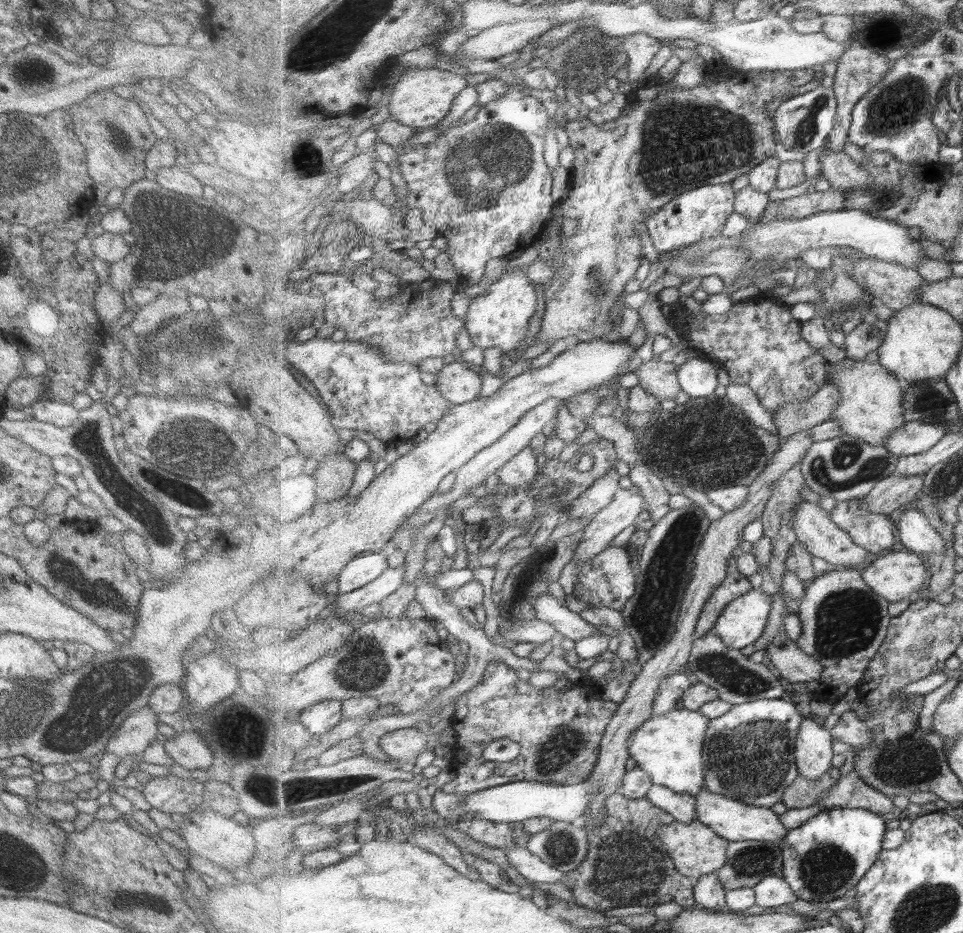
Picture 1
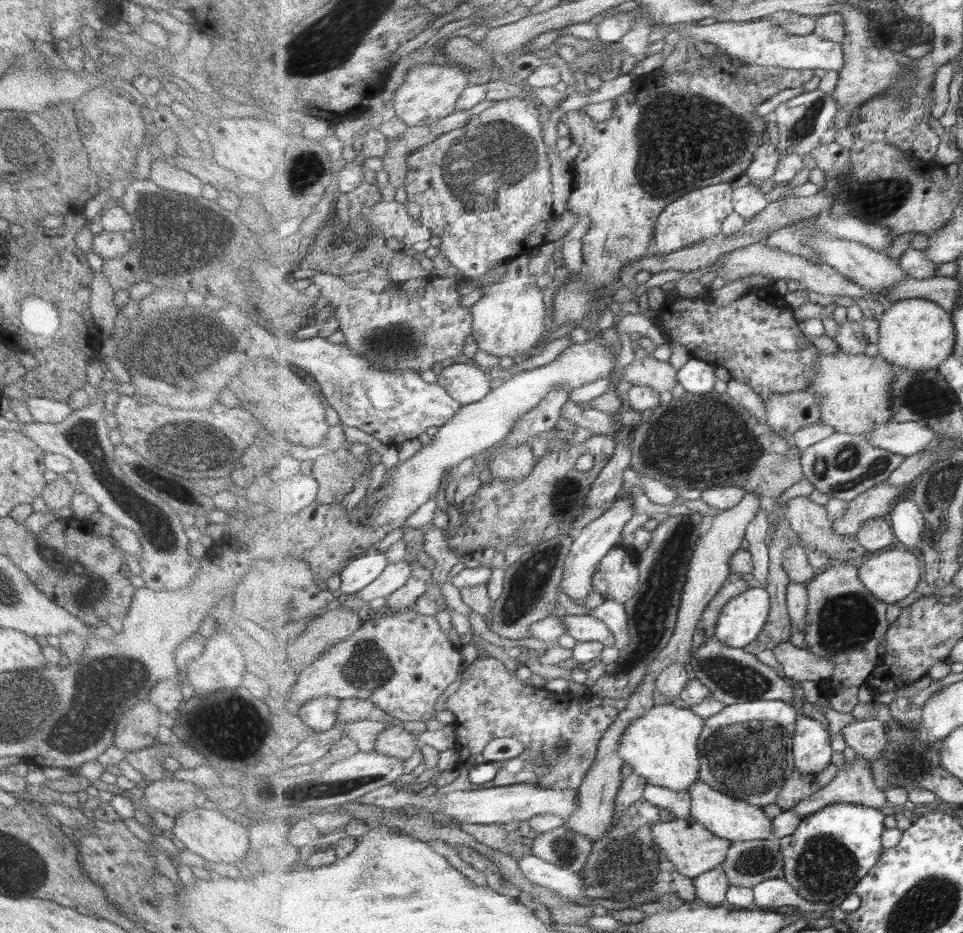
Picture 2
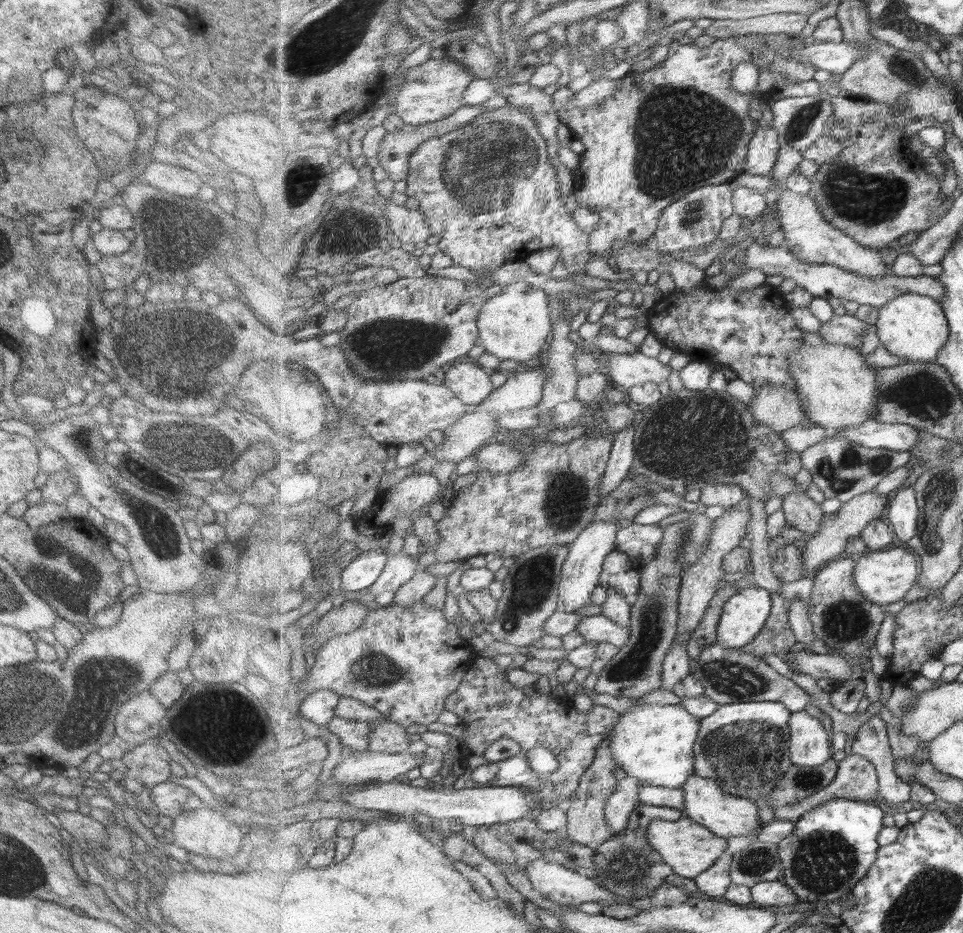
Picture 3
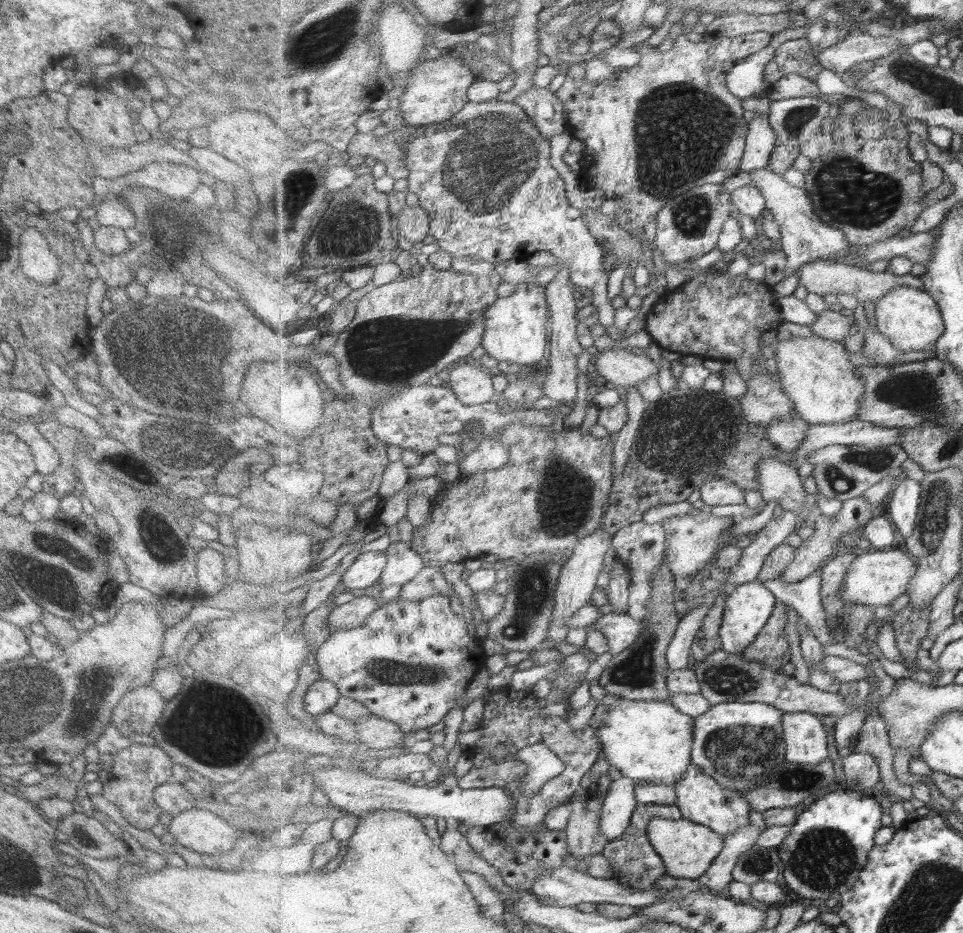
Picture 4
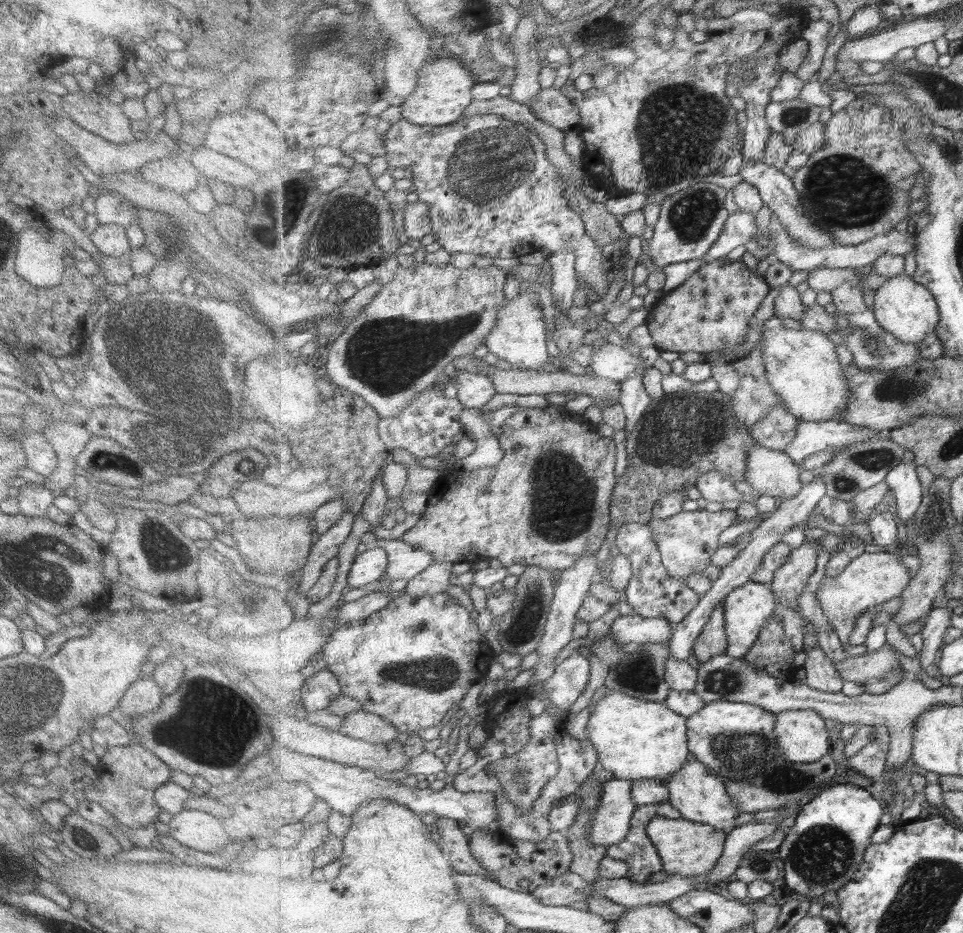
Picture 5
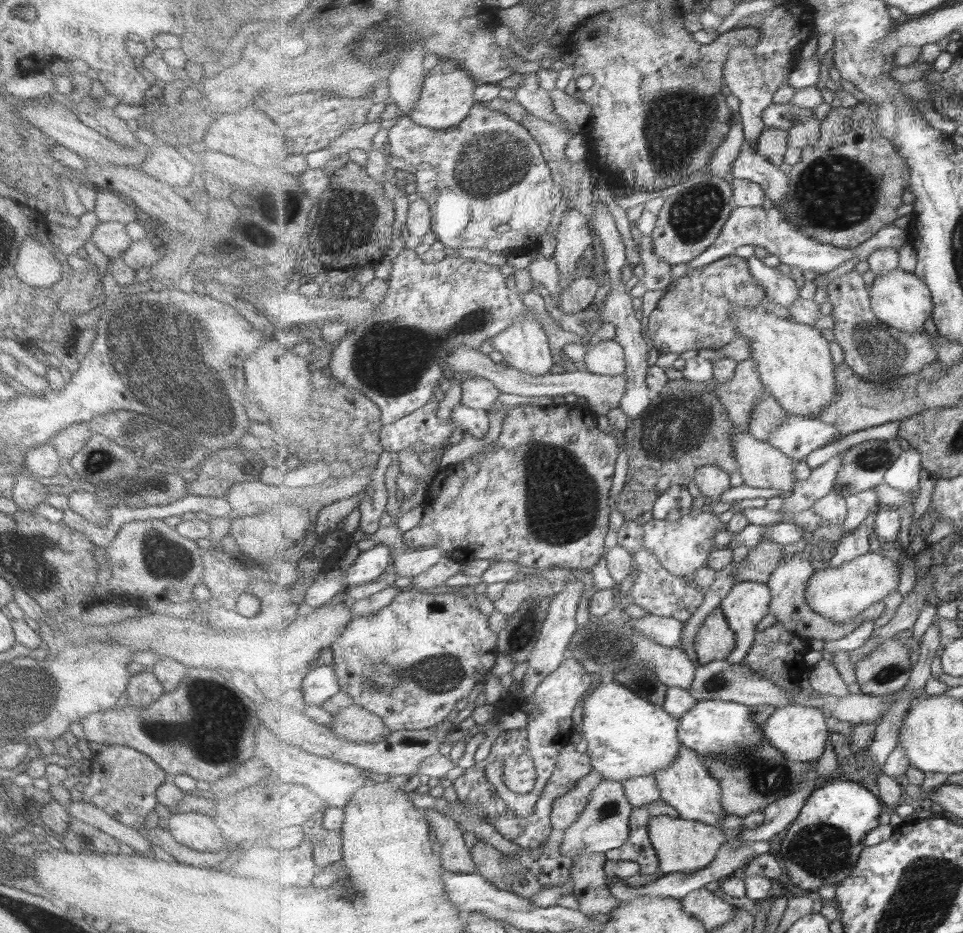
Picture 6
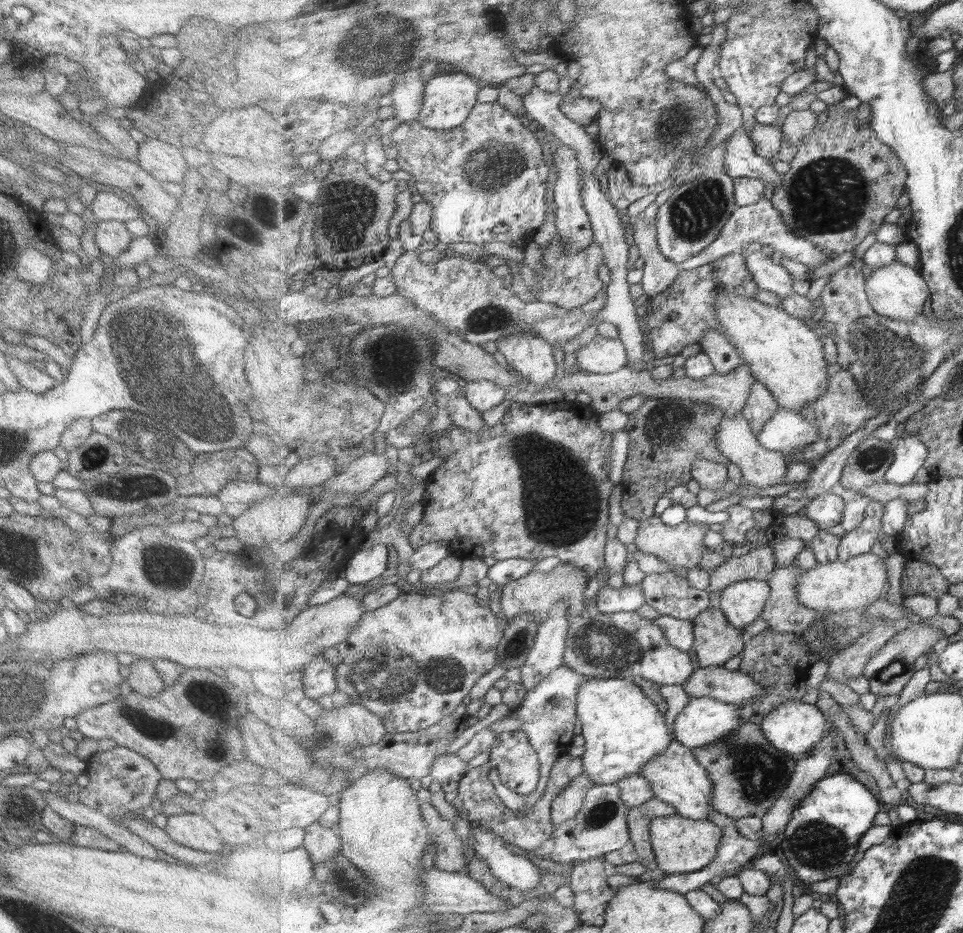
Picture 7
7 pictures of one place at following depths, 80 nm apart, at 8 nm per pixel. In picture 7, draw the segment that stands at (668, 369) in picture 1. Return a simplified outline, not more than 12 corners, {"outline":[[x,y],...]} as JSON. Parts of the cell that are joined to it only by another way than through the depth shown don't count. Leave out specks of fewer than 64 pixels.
{"outline":[[596,335],[577,350],[580,369],[611,374],[628,364],[621,338]]}

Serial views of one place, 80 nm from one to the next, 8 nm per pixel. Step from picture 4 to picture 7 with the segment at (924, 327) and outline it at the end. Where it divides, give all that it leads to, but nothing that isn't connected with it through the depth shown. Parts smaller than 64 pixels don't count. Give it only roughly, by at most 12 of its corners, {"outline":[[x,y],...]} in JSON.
{"outline":[[896,260],[866,283],[877,314],[916,320],[932,294],[919,268]]}

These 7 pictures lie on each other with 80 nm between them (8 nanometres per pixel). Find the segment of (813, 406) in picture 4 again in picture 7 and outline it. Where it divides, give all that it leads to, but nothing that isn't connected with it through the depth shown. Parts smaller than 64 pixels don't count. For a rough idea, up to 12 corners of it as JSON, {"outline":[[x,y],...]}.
{"outline":[[718,292],[718,317],[780,406],[828,392],[821,337],[783,307]]}

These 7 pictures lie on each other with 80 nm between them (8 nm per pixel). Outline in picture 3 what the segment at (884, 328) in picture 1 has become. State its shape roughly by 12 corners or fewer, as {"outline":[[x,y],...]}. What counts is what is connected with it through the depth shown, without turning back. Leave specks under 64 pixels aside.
{"outline":[[833,315],[819,335],[856,347],[874,326],[854,315]]}

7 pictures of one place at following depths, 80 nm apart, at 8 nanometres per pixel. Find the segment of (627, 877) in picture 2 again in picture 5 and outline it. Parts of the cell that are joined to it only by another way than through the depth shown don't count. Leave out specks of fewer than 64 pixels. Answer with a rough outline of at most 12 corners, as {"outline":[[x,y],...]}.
{"outline":[[671,802],[638,805],[627,838],[608,848],[628,864],[627,877],[647,883],[664,870],[647,832],[660,816],[682,818]]}

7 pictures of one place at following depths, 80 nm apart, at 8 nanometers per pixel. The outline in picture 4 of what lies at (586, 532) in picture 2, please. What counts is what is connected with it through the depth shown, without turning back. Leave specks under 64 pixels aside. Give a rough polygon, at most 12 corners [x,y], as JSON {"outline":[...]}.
{"outline":[[601,527],[564,564],[548,640],[565,640],[567,620],[593,600],[609,554]]}

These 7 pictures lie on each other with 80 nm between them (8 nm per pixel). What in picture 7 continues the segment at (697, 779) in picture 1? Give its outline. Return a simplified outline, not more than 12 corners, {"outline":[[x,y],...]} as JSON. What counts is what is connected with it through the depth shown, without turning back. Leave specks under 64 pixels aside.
{"outline":[[631,679],[579,689],[586,774],[641,775],[676,741]]}

